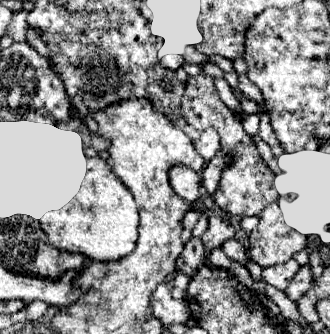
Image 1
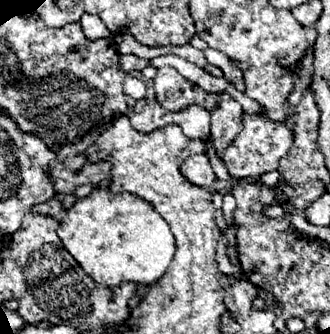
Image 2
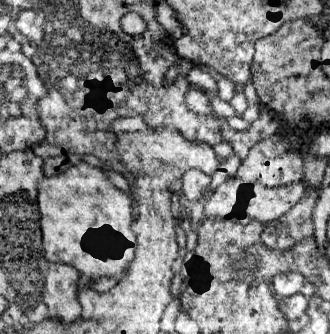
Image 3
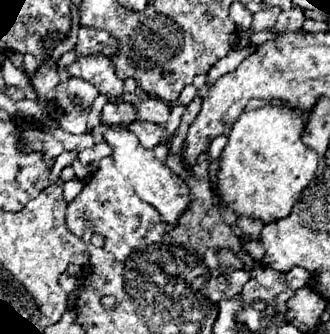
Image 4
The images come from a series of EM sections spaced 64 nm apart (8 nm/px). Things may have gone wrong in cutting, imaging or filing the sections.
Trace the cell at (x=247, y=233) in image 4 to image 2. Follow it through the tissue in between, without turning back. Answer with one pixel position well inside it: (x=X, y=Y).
(x=55, y=207)

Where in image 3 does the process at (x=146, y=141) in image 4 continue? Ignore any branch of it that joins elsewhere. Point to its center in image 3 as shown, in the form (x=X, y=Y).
(x=195, y=184)

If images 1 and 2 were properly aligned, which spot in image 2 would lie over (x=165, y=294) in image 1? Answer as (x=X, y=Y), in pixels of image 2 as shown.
(x=225, y=278)

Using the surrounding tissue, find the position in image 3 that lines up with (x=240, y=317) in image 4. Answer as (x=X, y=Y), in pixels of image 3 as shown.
(x=17, y=89)

